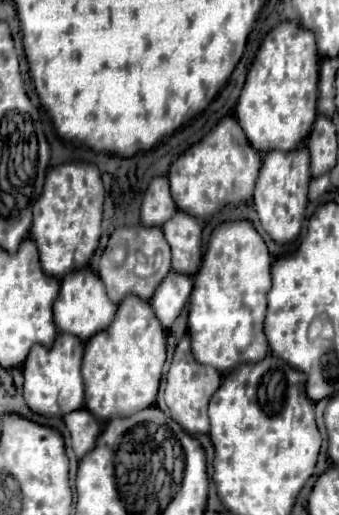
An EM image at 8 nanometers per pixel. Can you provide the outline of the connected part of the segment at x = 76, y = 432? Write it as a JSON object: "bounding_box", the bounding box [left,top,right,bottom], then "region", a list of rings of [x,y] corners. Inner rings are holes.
{"bounding_box":[63,408,101,458],"region":[[[87,408],[73,410],[71,414],[67,414],[63,418],[65,418],[65,426],[71,432],[73,450],[77,454],[77,458],[83,458],[91,450],[91,446],[95,446],[95,438],[101,432],[101,424]]]}

